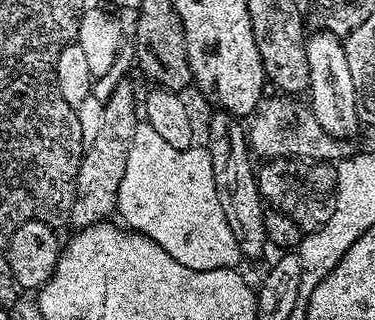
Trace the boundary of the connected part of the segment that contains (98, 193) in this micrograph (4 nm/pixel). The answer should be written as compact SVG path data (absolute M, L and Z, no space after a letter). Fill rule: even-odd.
M121 84L103 104L103 126L95 137L95 142L84 149L75 186L75 202L69 212L69 220L74 229L80 230L108 221L117 211L119 182L123 182L123 170L127 170L127 154L135 142L139 123L139 100L133 97L133 88Z

